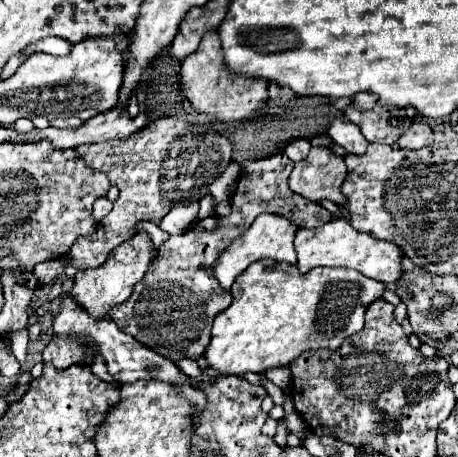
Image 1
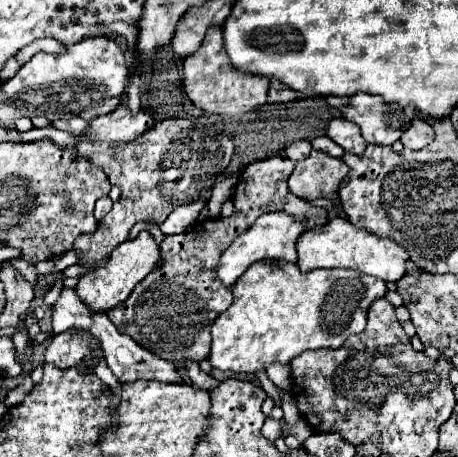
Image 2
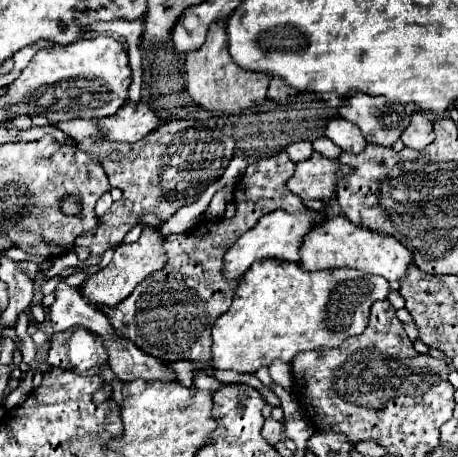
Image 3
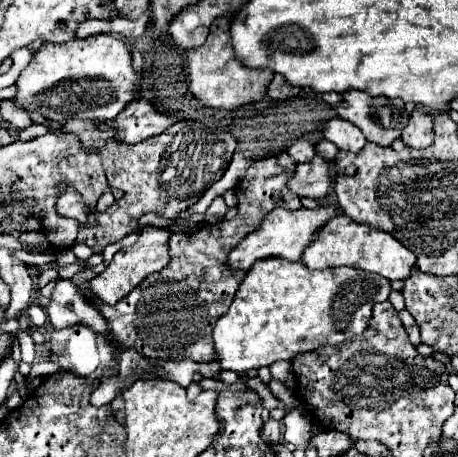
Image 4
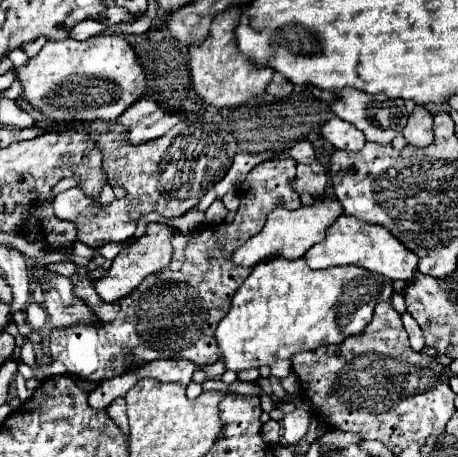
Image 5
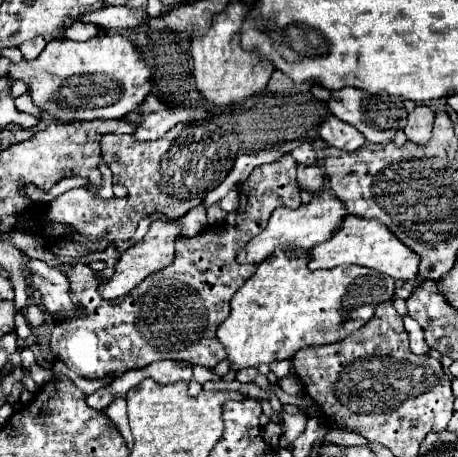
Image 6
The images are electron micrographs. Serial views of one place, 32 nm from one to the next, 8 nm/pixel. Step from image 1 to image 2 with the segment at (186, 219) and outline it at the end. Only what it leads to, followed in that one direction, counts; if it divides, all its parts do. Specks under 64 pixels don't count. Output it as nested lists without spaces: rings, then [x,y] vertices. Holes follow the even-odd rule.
[[[210,190],[206,194],[202,194],[200,200],[192,202],[192,204],[182,204],[178,206],[172,214],[168,214],[168,218],[160,224],[160,230],[164,234],[178,234],[178,232],[184,232],[188,228],[192,228],[196,222],[198,222],[198,214],[204,206],[204,202],[210,198]]]

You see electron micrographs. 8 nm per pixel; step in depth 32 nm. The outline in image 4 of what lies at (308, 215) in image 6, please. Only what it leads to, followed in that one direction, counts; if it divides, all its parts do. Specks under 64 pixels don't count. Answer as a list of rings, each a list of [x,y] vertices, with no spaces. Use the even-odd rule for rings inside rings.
[[[332,202],[322,204],[320,208],[314,208],[314,210],[300,208],[296,212],[276,208],[268,216],[264,216],[262,224],[254,232],[244,236],[244,240],[240,240],[236,248],[232,248],[232,252],[228,254],[228,268],[232,272],[240,272],[240,270],[246,272],[256,260],[262,260],[262,258],[284,258],[284,260],[296,262],[300,260],[304,246],[312,240],[312,234],[316,234],[320,226],[324,226],[332,216],[336,216],[336,208]]]

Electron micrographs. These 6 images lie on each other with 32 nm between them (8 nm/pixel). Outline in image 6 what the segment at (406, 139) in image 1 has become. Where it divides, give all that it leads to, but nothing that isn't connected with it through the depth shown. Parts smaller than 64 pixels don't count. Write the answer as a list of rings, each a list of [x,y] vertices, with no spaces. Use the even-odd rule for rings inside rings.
[[[416,106],[408,114],[408,124],[404,128],[406,138],[414,144],[428,144],[428,140],[432,138],[432,122],[434,112],[428,106]]]

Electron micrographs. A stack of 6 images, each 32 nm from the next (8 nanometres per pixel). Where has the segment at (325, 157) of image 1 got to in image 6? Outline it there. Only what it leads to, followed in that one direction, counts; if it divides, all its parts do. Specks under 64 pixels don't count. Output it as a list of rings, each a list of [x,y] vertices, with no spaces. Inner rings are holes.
[[[298,164],[298,188],[300,190],[308,190],[312,194],[320,194],[324,188],[326,176],[324,176],[324,168],[318,164],[312,166],[304,166]]]

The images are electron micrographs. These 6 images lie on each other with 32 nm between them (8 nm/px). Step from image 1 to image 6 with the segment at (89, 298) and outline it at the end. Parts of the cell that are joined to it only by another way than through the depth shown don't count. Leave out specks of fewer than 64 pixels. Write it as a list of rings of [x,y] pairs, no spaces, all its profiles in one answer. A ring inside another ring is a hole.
[[[158,220],[158,222],[152,222],[152,226],[148,228],[148,234],[132,244],[130,248],[126,248],[124,252],[120,252],[120,258],[118,262],[114,264],[114,276],[100,282],[98,286],[98,292],[104,300],[116,300],[120,296],[126,296],[132,288],[136,288],[146,276],[154,274],[154,272],[160,272],[162,268],[170,266],[172,260],[174,260],[174,240],[180,236],[180,228],[172,222],[166,222],[166,220]]]

